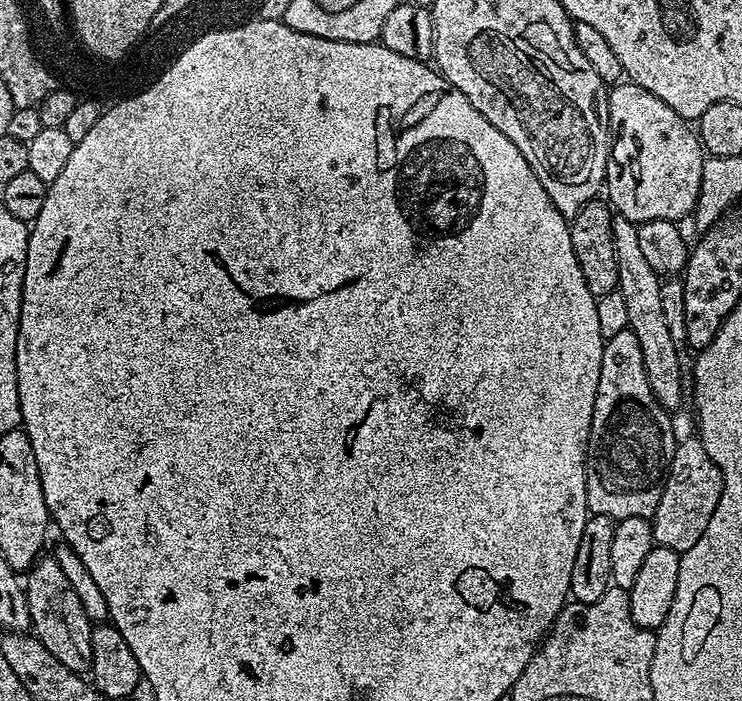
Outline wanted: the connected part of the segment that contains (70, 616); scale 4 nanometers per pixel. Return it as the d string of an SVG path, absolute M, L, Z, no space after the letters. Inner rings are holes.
M44 554L28 569L26 573L26 591L31 631L40 639L42 646L66 666L66 670L87 673L92 666L92 629L93 621L86 618L86 610L82 610L82 602L78 602L78 594L70 590L70 581L62 566L58 566L55 555Z

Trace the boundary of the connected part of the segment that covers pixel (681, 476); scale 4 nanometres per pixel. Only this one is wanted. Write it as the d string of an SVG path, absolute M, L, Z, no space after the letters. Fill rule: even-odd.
M681 443L676 447L670 466L668 467L668 472L664 475L662 498L658 498L658 506L650 518L657 545L681 554L686 550L690 550L690 546L694 546L694 542L698 542L698 538L702 538L702 534L706 534L706 526L710 526L710 518L714 518L716 503L718 502L718 498L722 498L723 489L724 479L722 478L722 474L718 470L718 466L710 458L710 454L706 454L706 450L700 443Z

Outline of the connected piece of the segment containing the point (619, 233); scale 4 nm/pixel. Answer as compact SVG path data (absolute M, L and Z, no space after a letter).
M616 214L612 217L612 233L614 234L614 258L618 258L618 290L626 306L628 329L632 336L638 338L638 346L642 346L642 366L646 366L646 382L650 382L650 390L654 390L654 398L664 408L675 410L686 400L686 384L682 382L680 370L680 354L676 350L678 341L670 338L670 330L666 327L666 313L662 310L662 278L646 262L638 243L638 227L625 216Z

